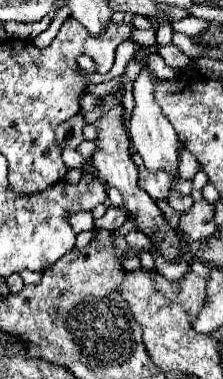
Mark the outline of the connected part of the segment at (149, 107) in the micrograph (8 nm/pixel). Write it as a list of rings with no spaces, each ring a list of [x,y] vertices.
[[[140,46],[138,52],[134,54],[134,60],[140,64],[140,74],[138,78],[134,80],[134,86],[132,86],[132,92],[134,92],[134,112],[132,112],[132,118],[130,118],[130,128],[128,128],[128,134],[130,134],[130,140],[132,140],[132,148],[142,156],[144,164],[148,170],[156,172],[156,170],[166,170],[172,178],[178,176],[178,134],[174,130],[174,126],[166,120],[166,116],[162,114],[160,106],[156,104],[154,100],[154,74],[150,72],[148,64],[146,64],[146,56],[150,52],[146,50],[146,46]]]

